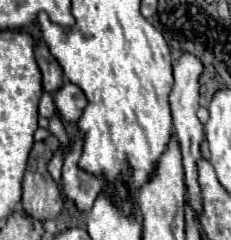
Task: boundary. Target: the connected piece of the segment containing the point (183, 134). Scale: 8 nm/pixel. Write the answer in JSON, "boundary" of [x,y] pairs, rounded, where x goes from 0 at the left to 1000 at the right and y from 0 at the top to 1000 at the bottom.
{"boundary":[[[792,221],[775,254],[749,271],[758,363],[740,388],[740,471],[749,471],[749,546],[775,571],[784,629],[792,629],[792,696],[801,696],[801,771],[810,771],[810,829],[844,879],[870,871],[861,829],[861,763],[853,763],[853,671],[870,663],[870,588],[879,588],[879,521],[853,496],[861,446],[861,329],[879,313],[879,263],[861,238],[827,221]]]}

